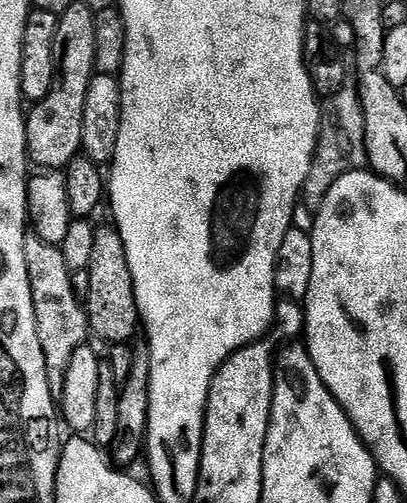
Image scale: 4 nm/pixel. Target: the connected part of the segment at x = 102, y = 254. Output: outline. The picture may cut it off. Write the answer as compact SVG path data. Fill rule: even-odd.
M98 225L94 229L94 244L87 269L89 287L83 290L85 314L89 317L89 328L94 339L102 338L105 344L125 344L139 330L139 315L135 288L131 280L131 268L127 264L127 248L116 225Z

